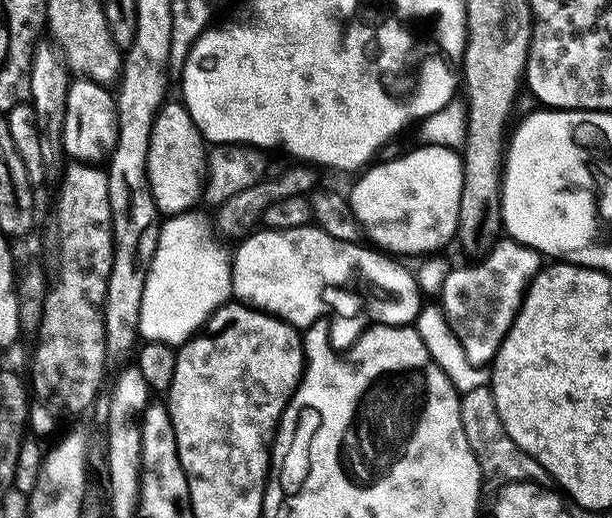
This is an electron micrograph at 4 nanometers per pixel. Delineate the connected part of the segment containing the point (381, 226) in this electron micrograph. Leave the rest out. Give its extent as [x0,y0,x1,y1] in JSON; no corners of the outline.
[350,143,464,254]

